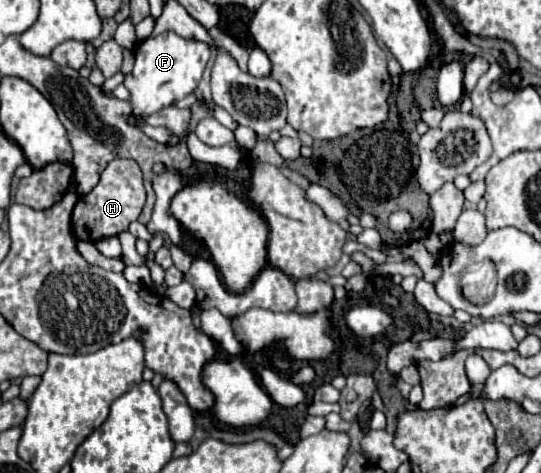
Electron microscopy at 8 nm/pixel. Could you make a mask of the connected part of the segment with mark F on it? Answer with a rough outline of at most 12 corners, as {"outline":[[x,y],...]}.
{"outline":[[163,32],[135,46],[133,116],[191,94],[209,48]]}

